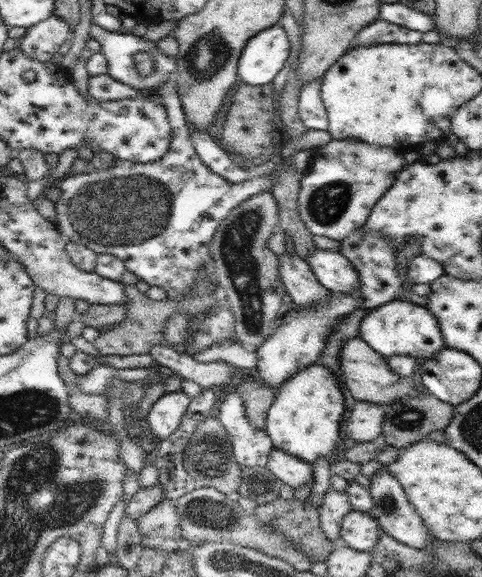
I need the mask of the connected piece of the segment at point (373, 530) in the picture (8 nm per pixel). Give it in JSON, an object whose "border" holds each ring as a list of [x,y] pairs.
{"border":[[[352,510],[341,524],[340,541],[358,551],[370,552],[379,540],[378,520],[371,513]]]}

